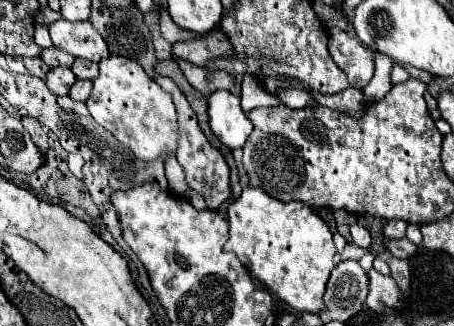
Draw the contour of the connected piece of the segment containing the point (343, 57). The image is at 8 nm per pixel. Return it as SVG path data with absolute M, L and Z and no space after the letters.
M331 28L329 52L335 64L347 74L353 88L365 88L369 84L375 64L371 60L371 52L367 52L367 48L353 34Z

